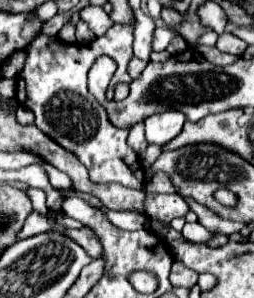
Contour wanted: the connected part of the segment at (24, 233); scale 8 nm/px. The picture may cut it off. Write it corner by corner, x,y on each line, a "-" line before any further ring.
33,210
33,214
25,220
25,226
17,234
17,240
25,240
25,238
31,238
31,236
37,236
37,234
43,234
43,232
51,232
51,230
61,232
65,228
61,224
57,224
51,214
39,214
39,212

